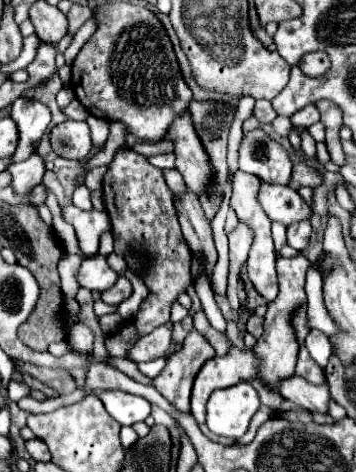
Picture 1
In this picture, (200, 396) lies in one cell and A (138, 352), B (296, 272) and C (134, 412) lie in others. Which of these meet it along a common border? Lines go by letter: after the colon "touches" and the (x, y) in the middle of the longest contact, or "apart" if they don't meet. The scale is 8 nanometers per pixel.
A: apart
B: touches (257, 363)
C: apart

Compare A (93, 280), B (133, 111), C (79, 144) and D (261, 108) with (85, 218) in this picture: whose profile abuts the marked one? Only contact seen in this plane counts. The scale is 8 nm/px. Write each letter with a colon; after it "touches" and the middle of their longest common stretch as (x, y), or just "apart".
A: touches (90, 256)
B: apart
C: apart
D: apart

